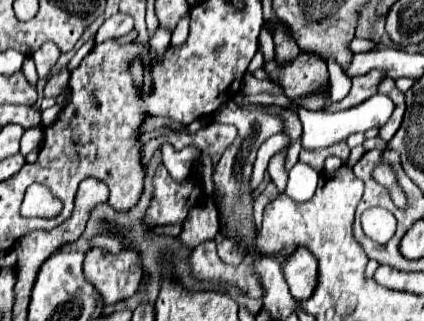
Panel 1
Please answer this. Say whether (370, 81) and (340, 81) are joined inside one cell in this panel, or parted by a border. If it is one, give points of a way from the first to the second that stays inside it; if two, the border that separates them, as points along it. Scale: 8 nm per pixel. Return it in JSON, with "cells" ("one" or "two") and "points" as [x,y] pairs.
{"cells":"two","points":[[329,103],[338,103],[349,94],[349,91],[351,89],[351,79]]}

